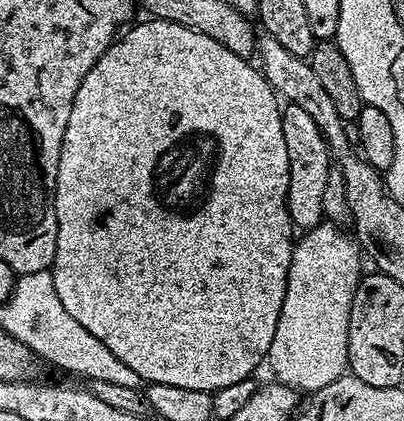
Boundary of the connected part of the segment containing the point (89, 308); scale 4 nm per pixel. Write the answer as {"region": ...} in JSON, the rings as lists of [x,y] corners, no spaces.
{"region":[[[161,18],[144,21],[148,22],[137,21],[128,28],[133,30],[125,29],[113,41],[98,64],[86,72],[78,96],[74,96],[74,108],[70,108],[70,124],[66,124],[61,159],[58,160],[57,250],[50,269],[62,308],[66,308],[90,336],[102,340],[118,360],[141,377],[142,383],[178,384],[178,388],[215,392],[226,388],[226,384],[238,384],[238,380],[246,380],[257,373],[255,370],[262,366],[270,352],[282,300],[286,296],[294,227],[288,215],[290,159],[286,156],[286,139],[282,136],[282,106],[271,84],[253,63],[253,67],[248,63],[251,61],[245,55],[222,48],[218,40],[194,32],[194,28]]]}

